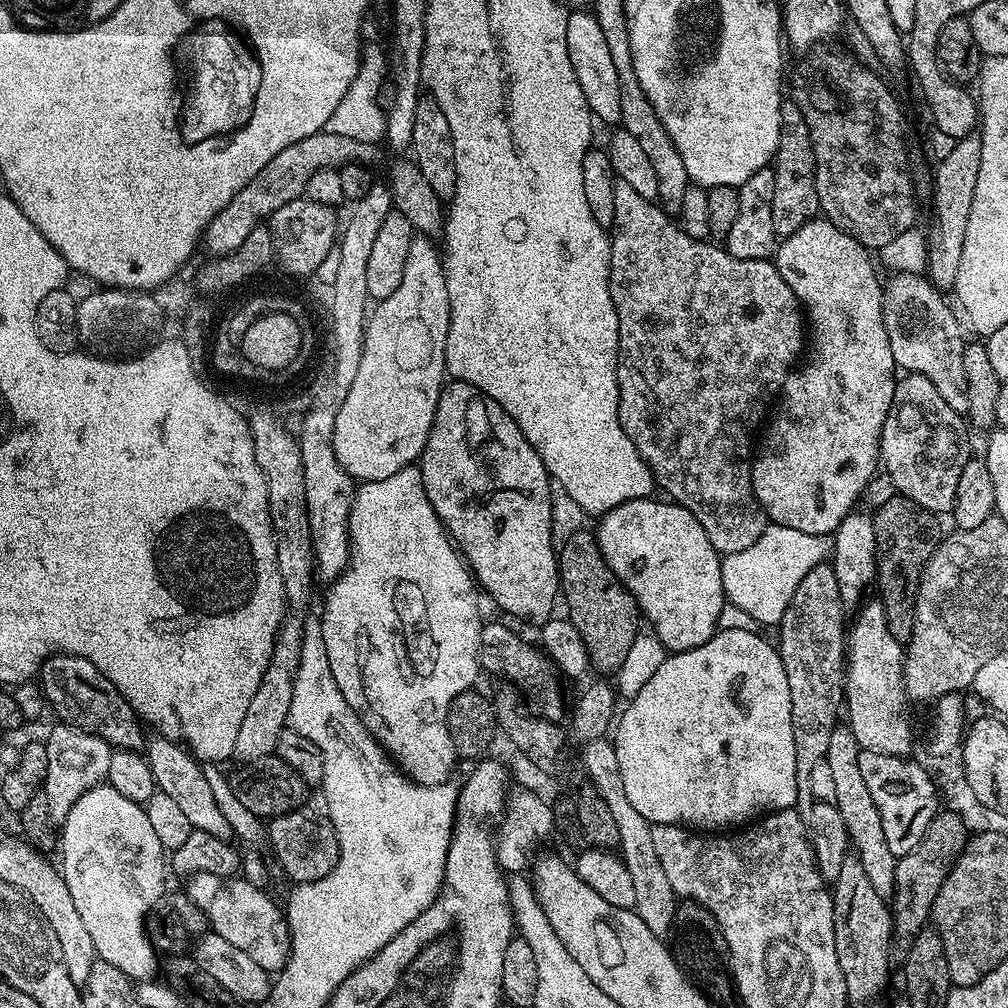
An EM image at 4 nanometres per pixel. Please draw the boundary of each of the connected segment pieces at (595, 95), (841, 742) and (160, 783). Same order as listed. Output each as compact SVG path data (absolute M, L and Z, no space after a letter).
M574 10L565 17L566 48L575 78L586 97L587 106L595 119L617 125L621 120L621 86L618 85L618 70L611 61L610 46L603 37L596 16L588 10Z
M837 726L830 734L830 746L826 746L824 761L829 763L834 782L835 806L842 814L842 822L846 822L848 839L854 849L855 856L862 862L862 870L866 870L866 878L870 878L870 886L878 890L882 897L891 897L896 882L897 857L890 854L890 846L886 846L886 834L882 834L882 814L878 806L874 806L874 798L866 781L862 779L862 770L858 767L860 743L847 726Z
M159 734L153 737L145 745L144 756L151 768L151 773L154 774L157 789L169 795L177 803L195 831L229 839L232 827L224 819L222 810L214 799L210 784L206 781L203 765L179 741Z

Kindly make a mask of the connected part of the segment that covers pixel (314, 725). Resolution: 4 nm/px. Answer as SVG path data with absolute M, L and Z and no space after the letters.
M310 618L304 620L304 641L302 642L302 658L296 671L294 682L294 698L290 698L288 711L288 728L302 734L302 738L320 740L319 746L328 742L344 744L344 740L354 740L360 736L360 715L342 698L342 690L338 690L338 682L330 670L330 658L326 650L326 642L322 638L320 620Z

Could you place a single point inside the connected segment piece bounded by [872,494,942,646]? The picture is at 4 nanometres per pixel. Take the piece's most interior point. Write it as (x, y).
(906, 534)

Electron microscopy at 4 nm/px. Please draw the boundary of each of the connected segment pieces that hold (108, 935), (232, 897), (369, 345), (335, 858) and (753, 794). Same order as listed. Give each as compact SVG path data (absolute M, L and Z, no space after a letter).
M105 782L96 788L86 790L62 822L58 836L58 848L64 851L62 875L74 898L74 907L82 917L90 938L94 938L94 950L99 959L118 966L133 982L148 982L158 972L156 952L152 949L153 937L146 931L146 921L156 905L164 899L164 868L166 872L166 849L158 842L155 831L150 827L150 818L143 804L130 802L123 794L118 794L111 784Z
M195 872L187 877L186 891L190 902L202 910L208 919L211 931L226 938L230 946L238 946L262 970L276 974L288 963L288 953L292 950L292 937L285 913L264 893L265 889L259 884L251 884L249 880L236 876L219 876Z
M424 234L413 235L410 255L406 258L406 271L398 290L390 298L379 301L371 309L364 329L362 362L358 362L358 374L343 393L334 418L334 454L352 479L369 484L390 478L403 468L415 465L424 452L432 423L438 410L440 391L446 383L444 351L448 337L450 302L446 290L446 274L441 249L437 241Z
M308 810L271 817L266 828L266 840L267 843L272 843L272 852L276 855L281 870L296 884L329 876L340 860L336 829L323 815L311 816Z
M728 628L717 631L716 635L697 648L691 648L685 652L674 652L665 655L662 666L658 666L658 670L654 670L654 678L650 678L650 682L646 682L646 686L642 686L642 690L638 690L638 694L631 697L627 701L628 704L623 705L622 711L618 716L618 723L615 725L616 736L614 735L614 743L616 745L616 753L618 754L618 770L622 774L622 786L626 786L626 794L630 798L630 802L634 806L634 810L638 810L638 814L642 814L642 818L646 818L649 824L655 826L657 824L678 824L689 830L699 830L704 834L716 834L721 830L736 830L741 826L747 825L749 822L755 821L757 818L763 817L770 812L781 812L783 808L796 808L796 799L798 798L798 774L796 773L796 759L794 758L794 726L792 725L792 703L790 702L790 682L786 682L786 666L782 666L782 658L780 657L777 645L772 644L768 640L763 640L756 632L747 632L744 628Z

